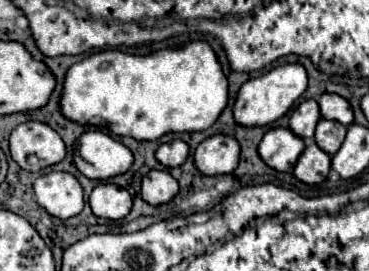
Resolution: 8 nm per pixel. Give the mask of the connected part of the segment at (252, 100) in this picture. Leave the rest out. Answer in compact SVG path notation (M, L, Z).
M285 63L279 65L267 73L263 73L261 77L249 79L247 83L243 83L235 107L233 107L233 115L235 121L239 125L245 127L255 127L255 125L269 125L273 121L277 121L279 117L283 117L289 107L301 97L301 93L307 89L307 71L303 65L299 63Z

